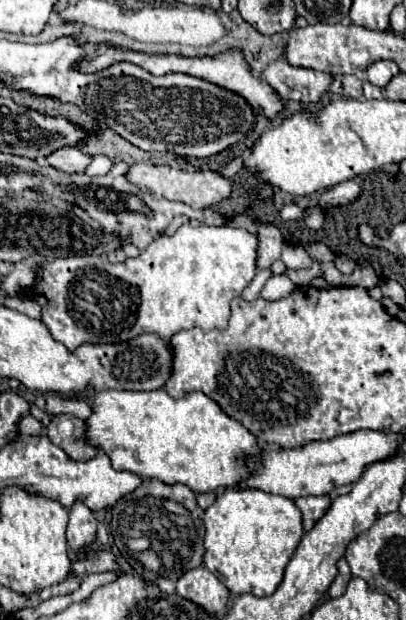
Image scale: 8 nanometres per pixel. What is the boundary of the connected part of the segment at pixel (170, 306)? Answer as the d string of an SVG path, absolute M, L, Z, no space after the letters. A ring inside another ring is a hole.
M181 225L171 237L161 235L157 241L153 241L145 251L141 251L137 257L127 257L123 263L109 263L105 257L57 257L49 263L45 263L37 272L34 286L43 286L43 295L47 299L47 303L43 305L43 313L41 313L41 321L49 327L51 335L55 341L63 343L69 351L75 351L79 345L83 343L121 343L121 341L129 341L135 339L141 333L155 333L161 339L169 339L171 335L183 331L183 329L193 329L193 327L201 327L203 331L211 331L211 329L223 329L225 323L229 321L229 303L233 297L239 297L243 287L255 277L257 267L255 267L255 249L257 249L257 237L251 235L245 229L235 229L229 225L221 225L221 227L209 227L209 225L201 225L201 227L191 227L191 225Z

